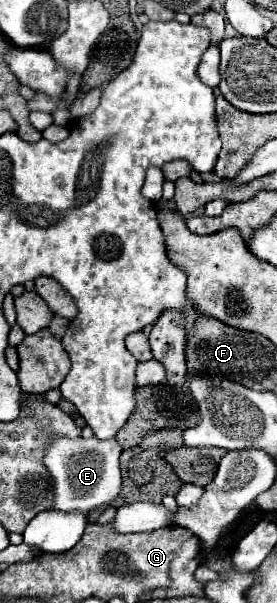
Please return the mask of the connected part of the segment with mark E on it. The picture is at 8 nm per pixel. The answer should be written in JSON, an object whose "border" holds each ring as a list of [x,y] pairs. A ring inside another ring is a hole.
{"border":[[[55,439],[45,455],[45,467],[49,469],[55,481],[53,507],[61,511],[89,511],[99,505],[111,503],[121,489],[121,473],[119,473],[119,455],[123,447],[115,439],[97,441],[91,439]]]}

